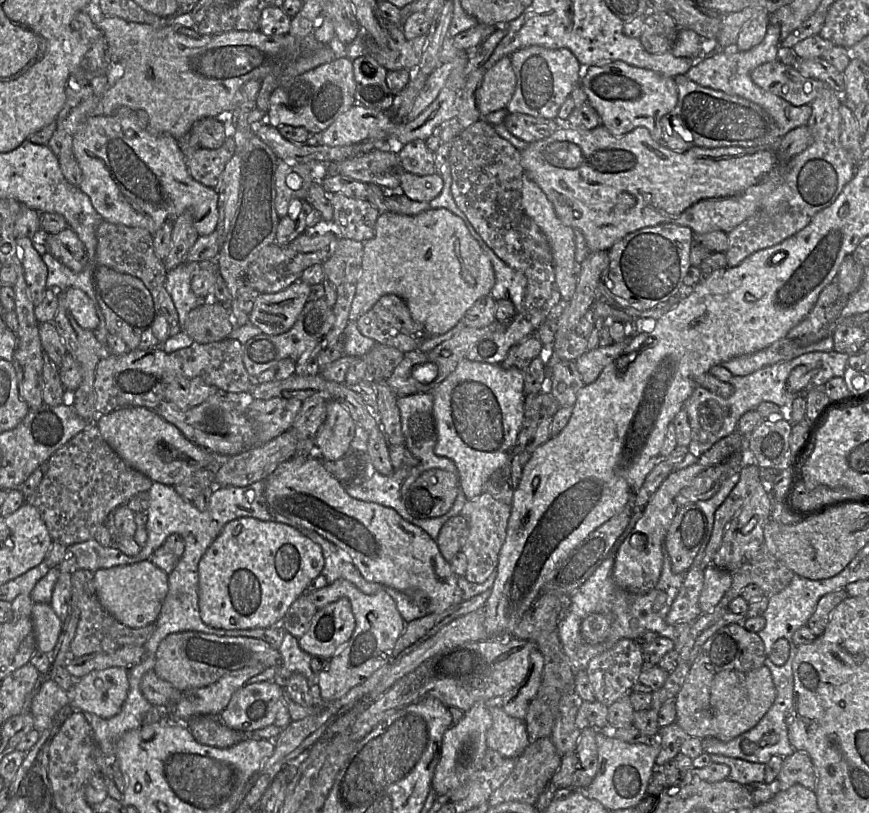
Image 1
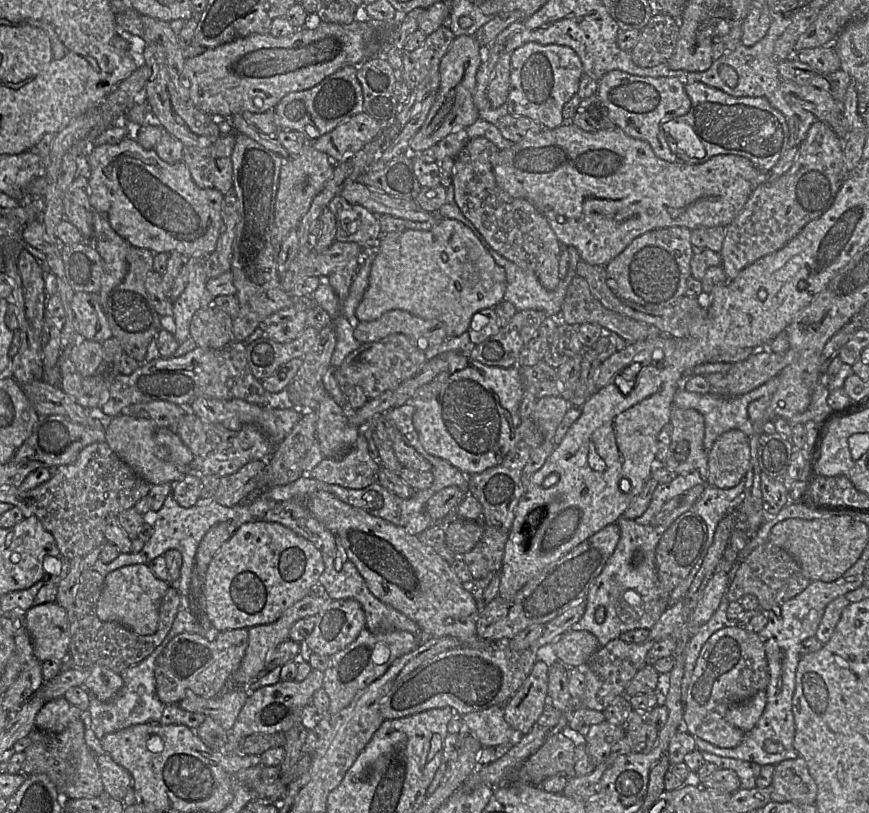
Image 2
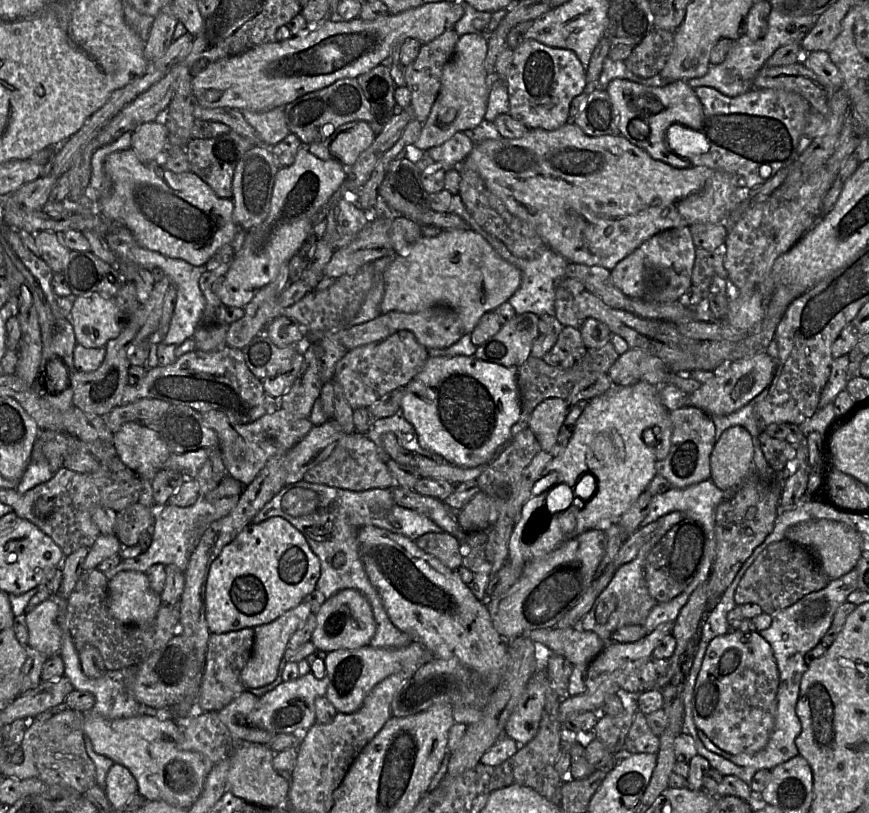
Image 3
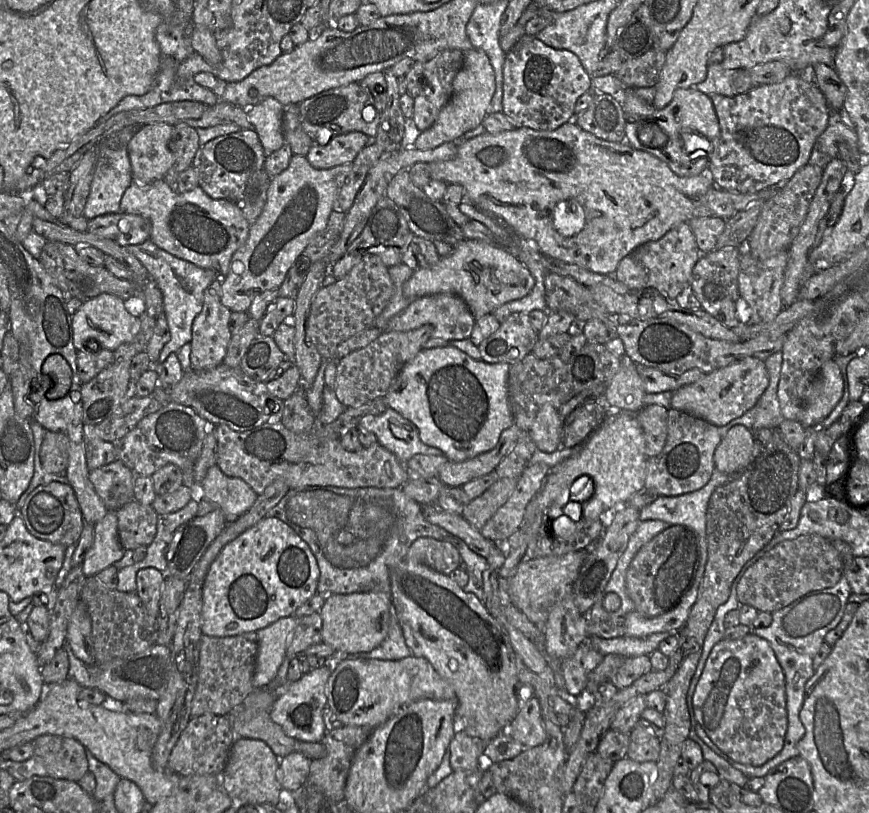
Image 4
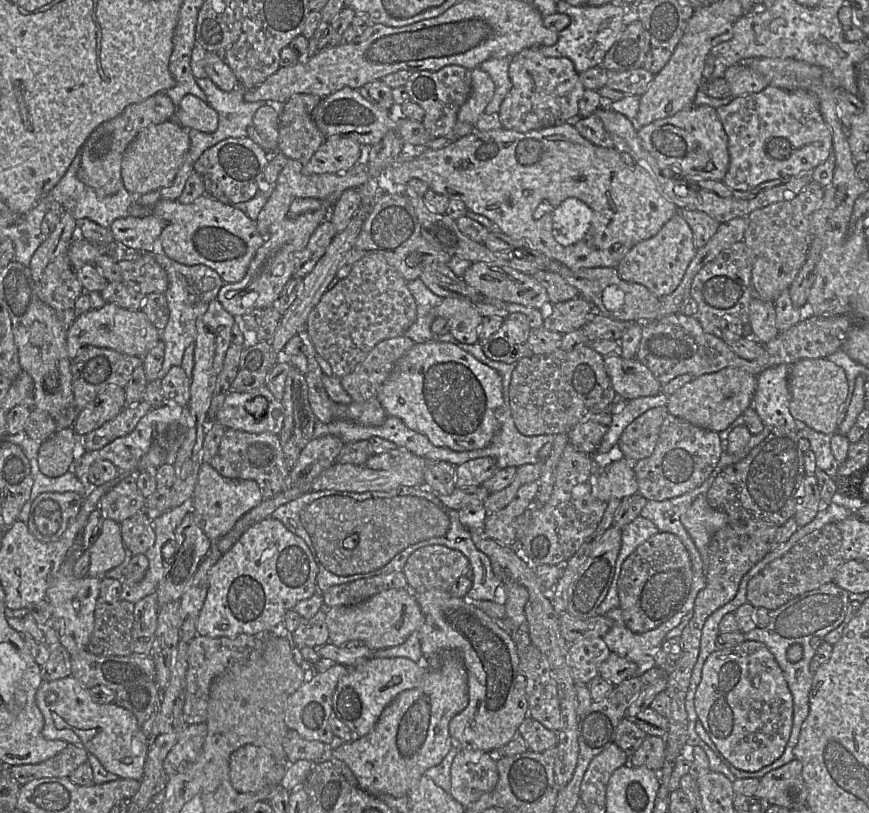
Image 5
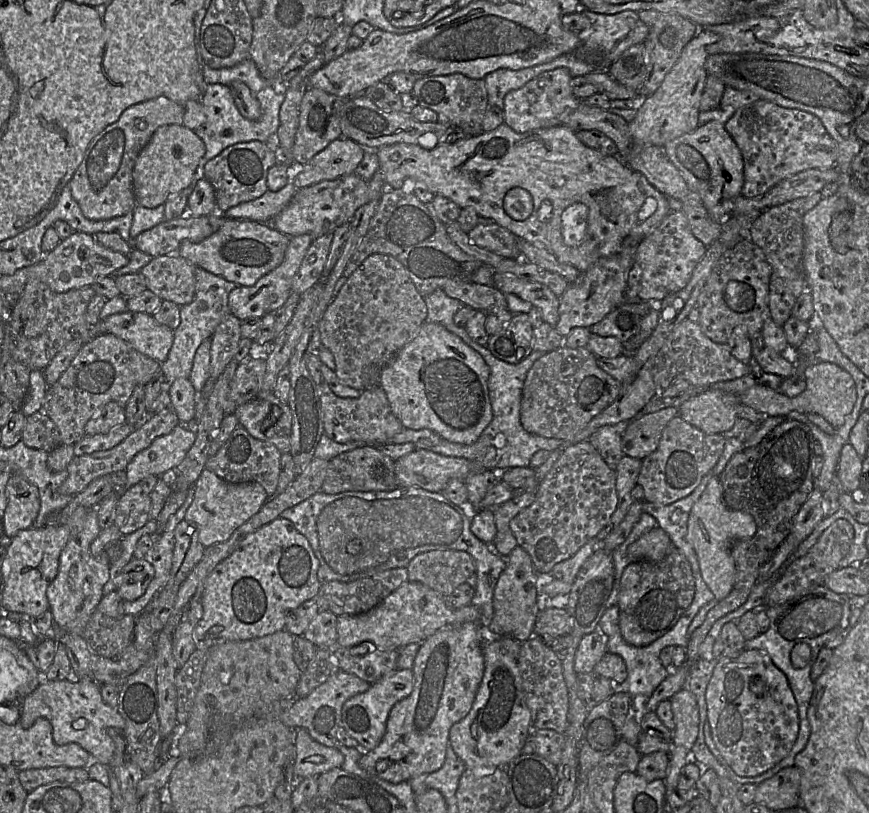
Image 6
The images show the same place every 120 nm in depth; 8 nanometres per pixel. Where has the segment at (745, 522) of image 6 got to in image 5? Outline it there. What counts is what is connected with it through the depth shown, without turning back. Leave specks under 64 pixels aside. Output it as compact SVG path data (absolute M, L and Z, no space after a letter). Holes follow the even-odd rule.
M706 494L699 495L680 517L684 528L692 538L705 565L707 579L708 551L712 536L728 524L728 516L713 509Z

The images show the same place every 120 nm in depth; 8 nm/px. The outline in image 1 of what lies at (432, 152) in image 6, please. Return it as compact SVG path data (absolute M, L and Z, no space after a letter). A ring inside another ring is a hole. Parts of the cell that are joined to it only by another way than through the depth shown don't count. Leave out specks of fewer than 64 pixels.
M566 125L560 126L553 134L542 140L529 143L524 150L520 151L520 162L524 174L541 188L548 200L552 203L559 220L574 230L580 230L585 237L589 251L596 252L609 251L615 243L632 232L666 223L687 226L695 234L704 234L717 230L729 233L753 215L760 207L763 199L782 181L782 177L785 174L785 166L788 161L784 161L779 157L777 149L730 146L718 148L692 147L685 151L675 151L653 140L650 132L645 127L638 127L631 132L616 136L604 126L586 130Z

